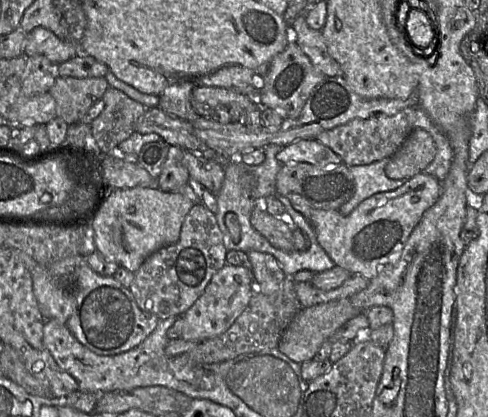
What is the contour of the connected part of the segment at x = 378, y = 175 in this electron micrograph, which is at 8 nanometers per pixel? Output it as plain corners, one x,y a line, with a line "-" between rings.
384,158
368,165
348,166
354,177
355,190
352,197
338,209
340,214
349,215
370,196
395,190
405,183
406,180
394,180
386,176
385,166
388,159

